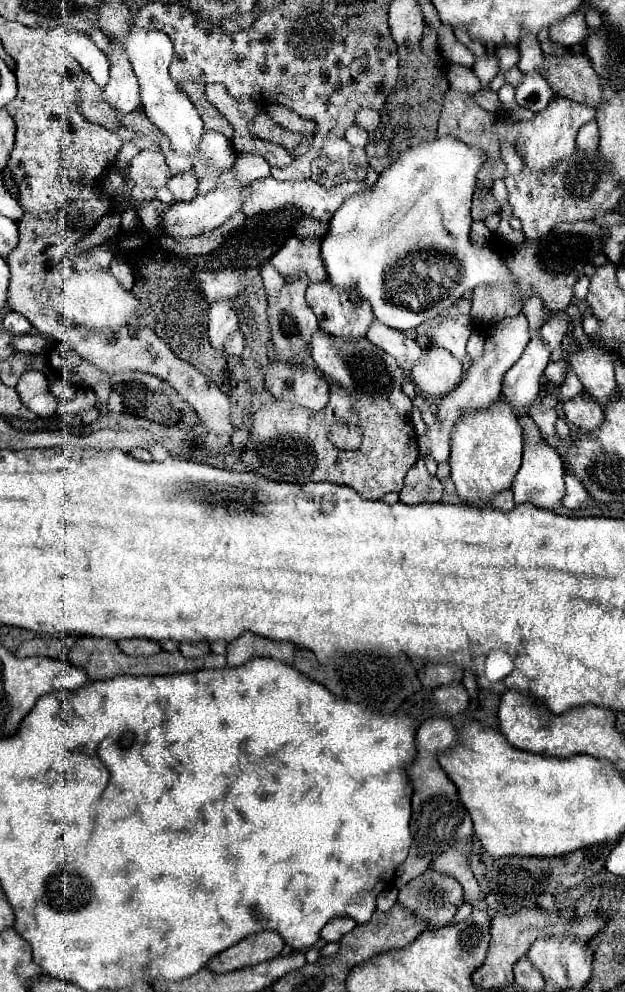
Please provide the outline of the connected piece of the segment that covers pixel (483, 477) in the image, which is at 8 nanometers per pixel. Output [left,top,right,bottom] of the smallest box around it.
[450,401,522,503]

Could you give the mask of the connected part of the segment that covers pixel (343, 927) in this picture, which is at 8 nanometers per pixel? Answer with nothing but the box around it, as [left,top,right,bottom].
[320,917,356,941]

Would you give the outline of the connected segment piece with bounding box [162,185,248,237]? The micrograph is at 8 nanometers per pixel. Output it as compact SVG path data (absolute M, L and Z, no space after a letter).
M242 185L240 189L234 189L234 187L232 189L216 189L216 191L210 191L206 195L198 195L194 201L188 201L188 203L174 203L168 211L162 213L162 223L172 237L202 235L206 231L216 229L218 225L222 225L224 219L238 213L246 195L248 195L248 185Z

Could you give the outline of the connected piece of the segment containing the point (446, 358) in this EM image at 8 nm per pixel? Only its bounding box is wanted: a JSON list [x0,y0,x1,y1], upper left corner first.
[412,347,462,397]

